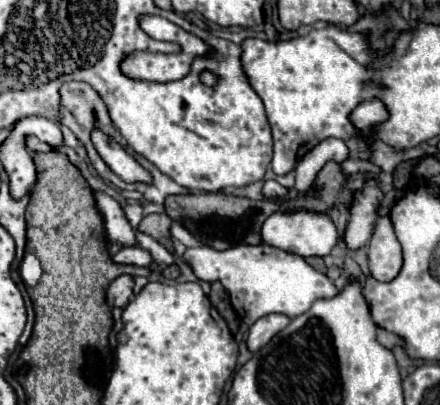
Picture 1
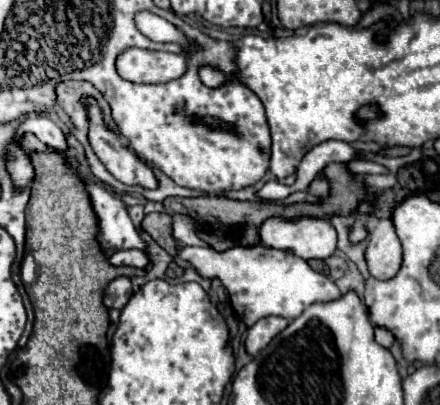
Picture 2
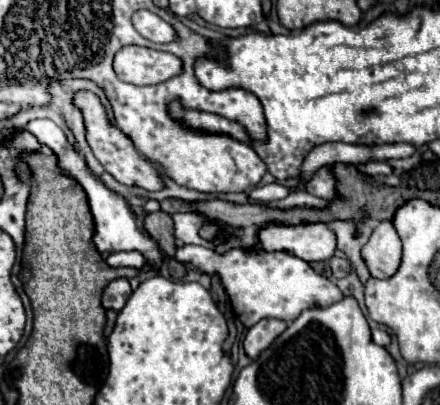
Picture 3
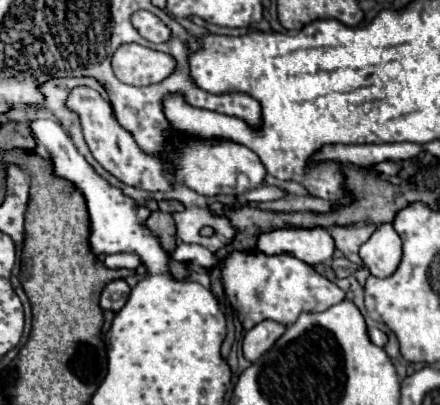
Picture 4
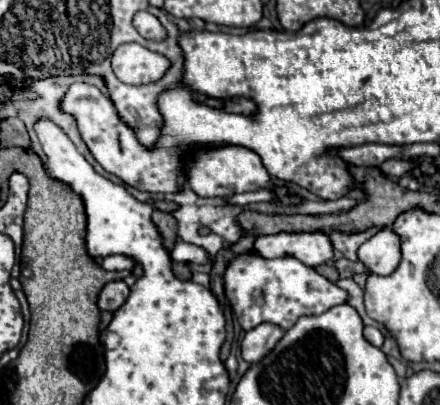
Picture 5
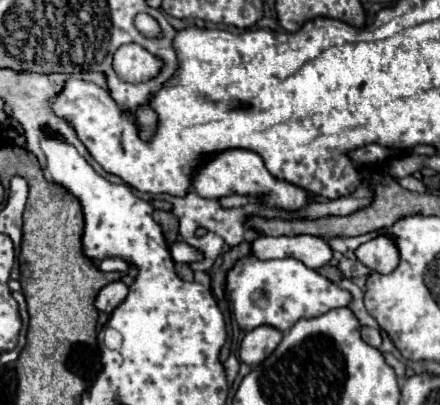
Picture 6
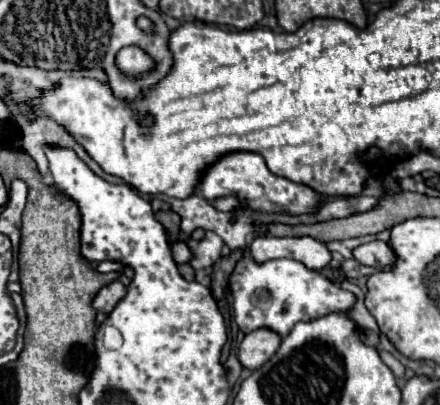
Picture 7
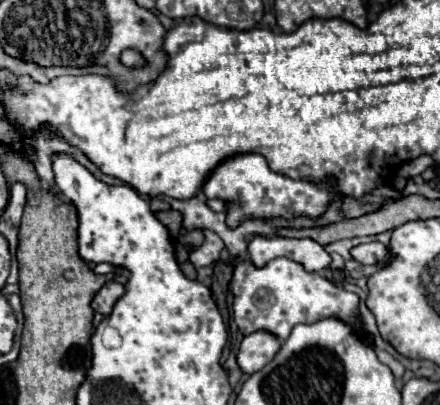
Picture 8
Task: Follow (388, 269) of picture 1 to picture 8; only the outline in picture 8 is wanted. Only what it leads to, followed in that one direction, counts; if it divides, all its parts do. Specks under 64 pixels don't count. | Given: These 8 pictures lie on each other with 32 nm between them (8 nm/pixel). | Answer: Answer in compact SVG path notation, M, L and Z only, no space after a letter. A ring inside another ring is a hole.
M370 242L370 244L360 244L352 250L354 260L358 260L360 264L380 264L386 266L390 256L390 250L382 244L382 242Z

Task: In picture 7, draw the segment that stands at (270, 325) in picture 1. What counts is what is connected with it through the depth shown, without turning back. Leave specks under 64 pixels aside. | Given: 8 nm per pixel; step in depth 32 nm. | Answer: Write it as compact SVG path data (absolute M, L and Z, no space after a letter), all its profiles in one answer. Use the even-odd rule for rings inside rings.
M258 328L244 336L238 352L238 360L242 366L256 370L260 368L280 346L282 336L270 328Z

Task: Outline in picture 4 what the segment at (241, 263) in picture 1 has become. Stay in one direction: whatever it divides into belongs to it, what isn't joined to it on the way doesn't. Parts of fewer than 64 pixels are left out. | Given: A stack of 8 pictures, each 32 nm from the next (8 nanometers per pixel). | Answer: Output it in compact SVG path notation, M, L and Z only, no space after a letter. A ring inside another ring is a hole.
M178 244L172 258L184 264L202 266L206 270L220 268L226 296L246 330L250 330L262 320L276 320L290 326L292 322L298 320L302 312L314 312L314 310L322 312L328 306L334 306L346 298L344 292L334 282L320 276L312 266L304 264L302 260L296 260L296 256L288 254L264 256L264 252L260 250L248 250L248 252L234 250L220 260L214 252L210 252L204 246Z

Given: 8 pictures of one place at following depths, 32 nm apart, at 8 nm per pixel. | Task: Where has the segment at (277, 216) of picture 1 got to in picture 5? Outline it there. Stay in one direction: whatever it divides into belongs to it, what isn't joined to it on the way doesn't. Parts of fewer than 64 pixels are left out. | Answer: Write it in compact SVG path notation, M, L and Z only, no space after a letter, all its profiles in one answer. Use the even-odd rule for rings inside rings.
M278 232L258 236L254 248L264 258L294 256L312 268L332 260L334 254L330 236L324 236L324 232Z

